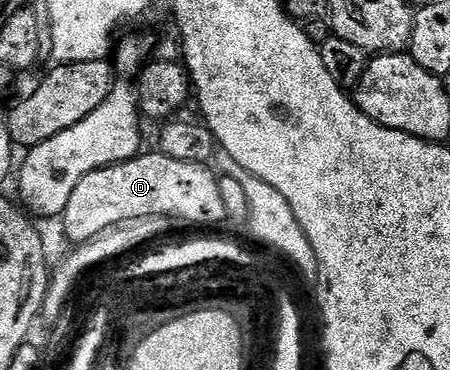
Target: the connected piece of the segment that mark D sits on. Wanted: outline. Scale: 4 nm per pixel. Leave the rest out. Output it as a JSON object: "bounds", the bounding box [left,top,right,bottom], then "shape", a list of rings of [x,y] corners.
{"bounds":[62,152,227,246],"shape":[[[141,152],[135,158],[122,163],[102,167],[92,171],[78,181],[78,186],[71,193],[67,201],[65,212],[62,215],[64,222],[64,234],[72,241],[72,244],[81,246],[97,238],[100,234],[112,230],[115,226],[121,226],[123,222],[129,222],[135,218],[166,218],[175,220],[181,218],[184,222],[193,222],[196,226],[216,226],[227,219],[227,212],[222,202],[220,178],[215,173],[211,174],[208,166],[198,164],[185,164],[182,160],[170,160],[170,156],[159,152],[147,154]]]}

